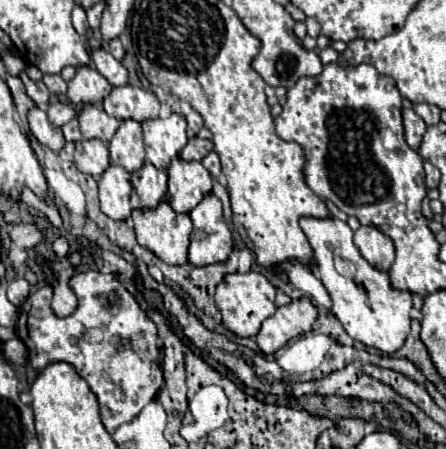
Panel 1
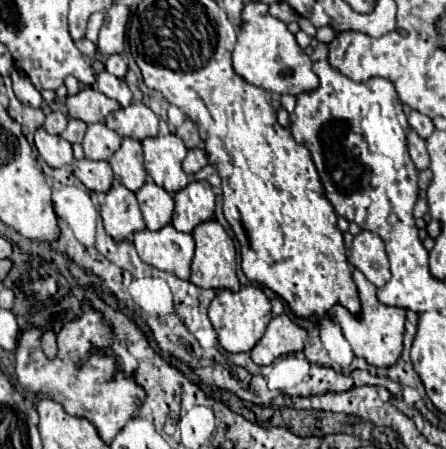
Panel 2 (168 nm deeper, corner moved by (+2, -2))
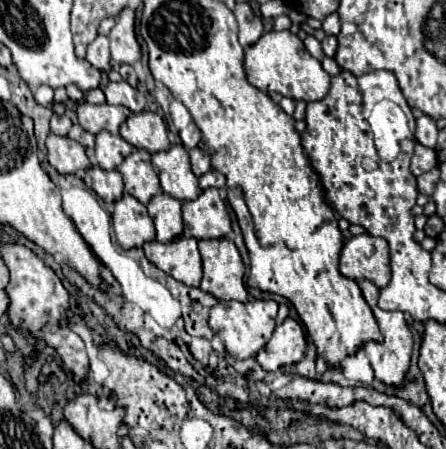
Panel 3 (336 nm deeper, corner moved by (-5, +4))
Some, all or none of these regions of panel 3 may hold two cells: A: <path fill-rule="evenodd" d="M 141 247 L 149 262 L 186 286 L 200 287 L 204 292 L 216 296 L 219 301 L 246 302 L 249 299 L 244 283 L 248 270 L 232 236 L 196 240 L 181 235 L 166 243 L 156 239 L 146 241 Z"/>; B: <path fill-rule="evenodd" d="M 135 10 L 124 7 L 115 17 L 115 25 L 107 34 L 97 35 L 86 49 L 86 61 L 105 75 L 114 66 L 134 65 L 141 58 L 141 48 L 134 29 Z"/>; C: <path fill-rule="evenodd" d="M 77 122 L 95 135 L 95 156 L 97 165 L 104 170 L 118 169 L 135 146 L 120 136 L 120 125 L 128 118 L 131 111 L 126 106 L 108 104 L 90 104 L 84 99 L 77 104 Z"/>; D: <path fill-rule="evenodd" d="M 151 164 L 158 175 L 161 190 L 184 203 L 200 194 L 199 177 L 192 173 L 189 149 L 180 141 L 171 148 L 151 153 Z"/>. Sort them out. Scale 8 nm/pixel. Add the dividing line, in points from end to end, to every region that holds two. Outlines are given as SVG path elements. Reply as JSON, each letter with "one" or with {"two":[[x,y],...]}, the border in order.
{"A":{"two":[[199,240],[197,248],[202,263],[202,275],[199,286]]},"B":{"two":[[107,36],[109,50],[112,64]]},"C":{"two":[[118,133],[101,129],[95,135]]},"D":"one"}

